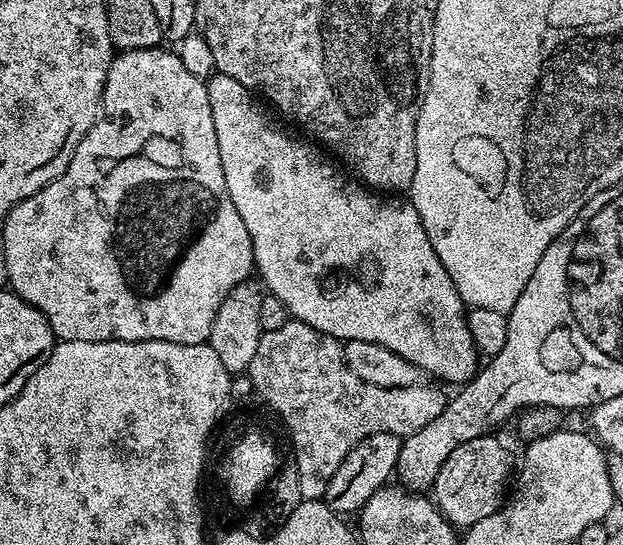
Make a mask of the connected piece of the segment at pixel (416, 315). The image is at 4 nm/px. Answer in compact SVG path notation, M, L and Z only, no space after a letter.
M216 72L208 77L206 83L210 98L210 114L214 114L214 134L218 134L218 154L222 154L222 174L226 174L226 190L230 194L230 202L234 202L234 210L238 210L242 222L246 222L246 230L252 243L252 263L259 283L271 296L278 298L282 306L286 306L289 317L293 320L306 322L306 326L314 326L314 330L333 336L341 342L349 340L378 342L378 346L394 350L398 358L404 358L406 362L420 369L425 377L433 376L428 377L433 381L445 380L448 384L456 384L455 386L467 384L478 371L478 363L476 364L478 353L474 338L470 336L466 305L458 294L454 282L450 282L450 274L446 274L446 266L442 266L434 246L430 246L430 238L426 238L426 226L422 226L422 218L418 218L418 210L414 210L411 199L401 198L396 194L381 194L356 178L347 180L323 156L325 153L315 143L307 139L299 140L296 136L288 136L287 130L279 124L281 121L272 120L273 113L257 99L251 88L242 86L242 82L234 82L234 78Z

